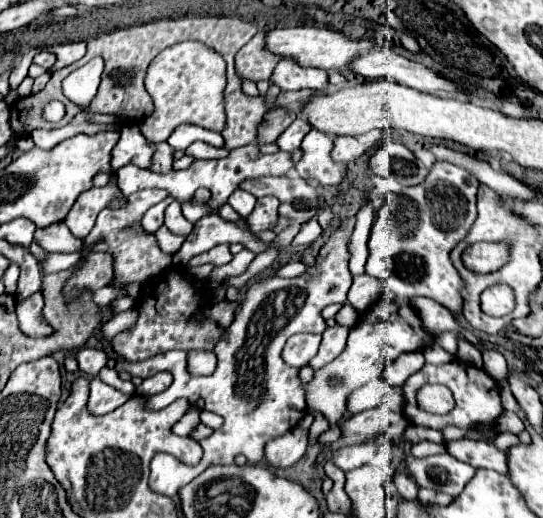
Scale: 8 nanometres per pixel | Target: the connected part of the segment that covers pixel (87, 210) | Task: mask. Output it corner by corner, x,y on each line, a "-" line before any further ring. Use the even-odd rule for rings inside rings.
113,172
110,175
109,185
98,189
90,189
77,197
75,205
71,207
71,213
67,213
67,221
63,221
63,223
69,227
69,231
75,237
81,239
95,225
97,213
105,208
113,199
122,196
123,194
117,185
116,173

